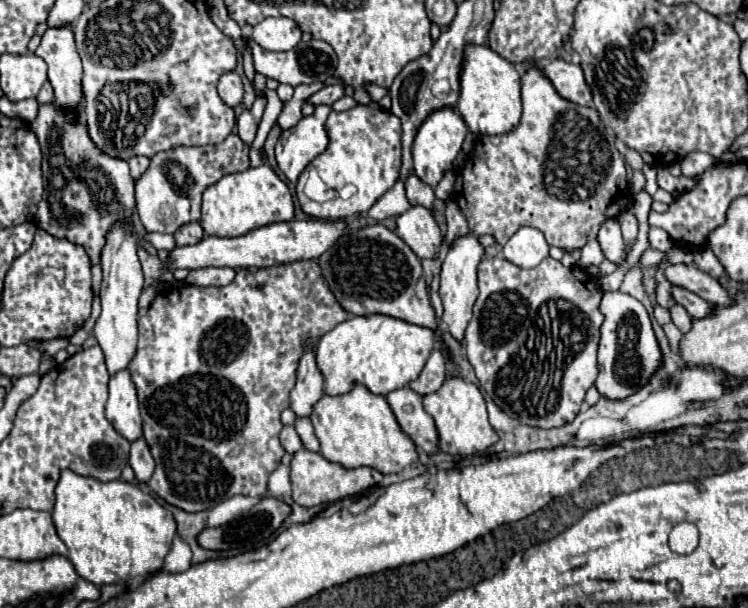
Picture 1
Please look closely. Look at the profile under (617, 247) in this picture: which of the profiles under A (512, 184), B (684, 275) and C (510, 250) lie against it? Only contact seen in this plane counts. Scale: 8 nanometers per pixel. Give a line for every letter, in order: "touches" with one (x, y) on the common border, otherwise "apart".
A: touches (602, 224)
B: apart
C: apart

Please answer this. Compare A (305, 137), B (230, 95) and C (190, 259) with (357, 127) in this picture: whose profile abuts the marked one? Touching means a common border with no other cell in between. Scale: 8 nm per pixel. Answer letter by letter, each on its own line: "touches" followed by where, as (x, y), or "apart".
A: touches (327, 136)
B: apart
C: touches (325, 219)

